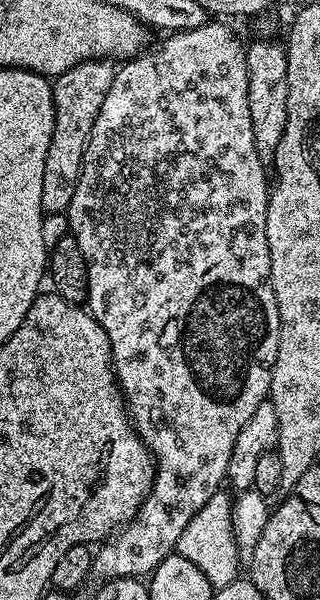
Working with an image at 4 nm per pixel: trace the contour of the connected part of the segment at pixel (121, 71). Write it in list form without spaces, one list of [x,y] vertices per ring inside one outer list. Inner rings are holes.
[[[210,19],[206,24],[196,27],[195,29],[179,29],[171,32],[158,46],[147,48],[136,57],[129,58],[125,63],[117,66],[114,78],[112,79],[112,87],[108,87],[108,95],[104,95],[104,103],[100,103],[100,115],[96,115],[96,123],[92,123],[90,128],[90,137],[86,140],[86,150],[84,151],[84,159],[82,160],[82,170],[80,171],[80,179],[76,183],[76,195],[72,195],[72,203],[68,210],[70,218],[70,233],[79,241],[80,249],[83,251],[84,262],[87,264],[87,297],[85,304],[88,306],[90,316],[94,317],[100,327],[106,332],[106,338],[110,341],[109,360],[114,367],[114,375],[116,384],[122,390],[123,398],[128,406],[130,420],[134,422],[134,430],[137,431],[142,442],[147,445],[153,454],[154,464],[154,482],[150,488],[150,493],[144,499],[144,503],[138,508],[138,514],[134,516],[134,520],[129,525],[123,525],[113,535],[107,537],[97,546],[94,553],[94,562],[90,568],[91,574],[95,578],[113,579],[116,577],[136,577],[145,578],[153,573],[154,568],[159,565],[165,557],[177,550],[180,535],[184,535],[184,527],[188,527],[188,523],[192,523],[192,515],[196,515],[196,511],[200,511],[200,507],[204,507],[204,503],[208,503],[208,499],[212,499],[214,493],[219,492],[223,488],[226,481],[226,472],[228,471],[228,458],[232,455],[232,446],[236,443],[236,435],[240,435],[244,423],[248,423],[248,419],[252,419],[252,414],[256,412],[256,407],[260,407],[260,403],[267,400],[270,396],[270,380],[272,379],[272,367],[276,363],[276,351],[280,347],[280,311],[276,303],[276,295],[272,291],[272,283],[270,282],[270,252],[268,251],[268,231],[266,230],[266,208],[270,202],[271,186],[268,184],[268,169],[264,166],[264,159],[258,153],[256,147],[256,139],[252,135],[252,111],[248,111],[248,75],[250,72],[246,70],[246,50],[243,42],[238,42],[238,37],[229,29],[221,20]],[[162,229],[178,229],[174,234],[165,233]]]

